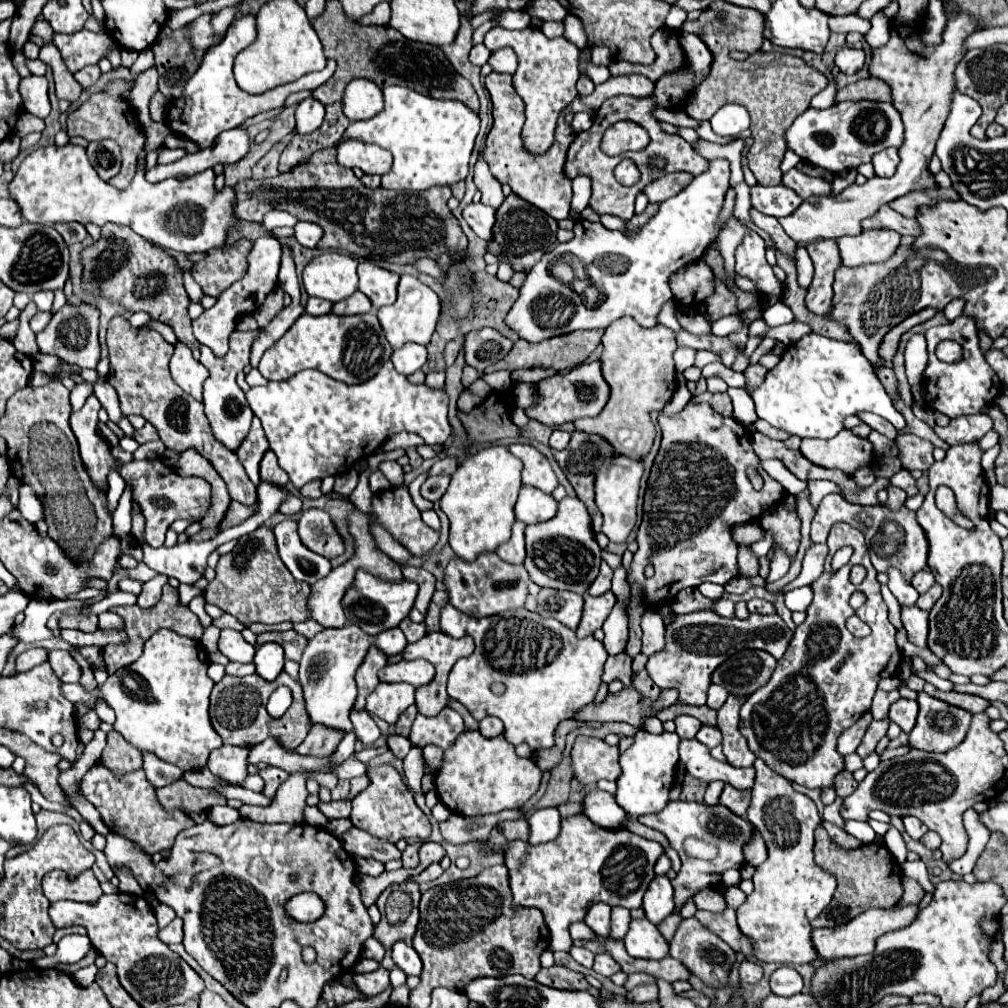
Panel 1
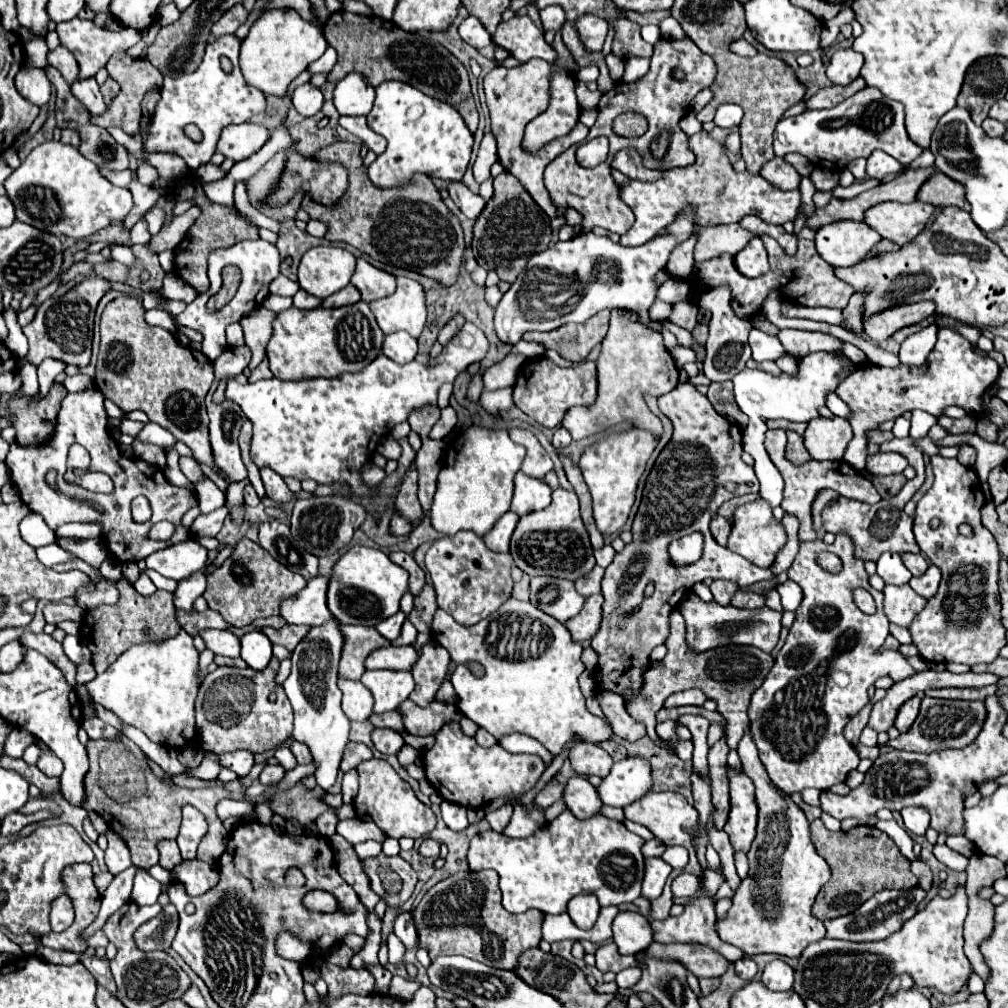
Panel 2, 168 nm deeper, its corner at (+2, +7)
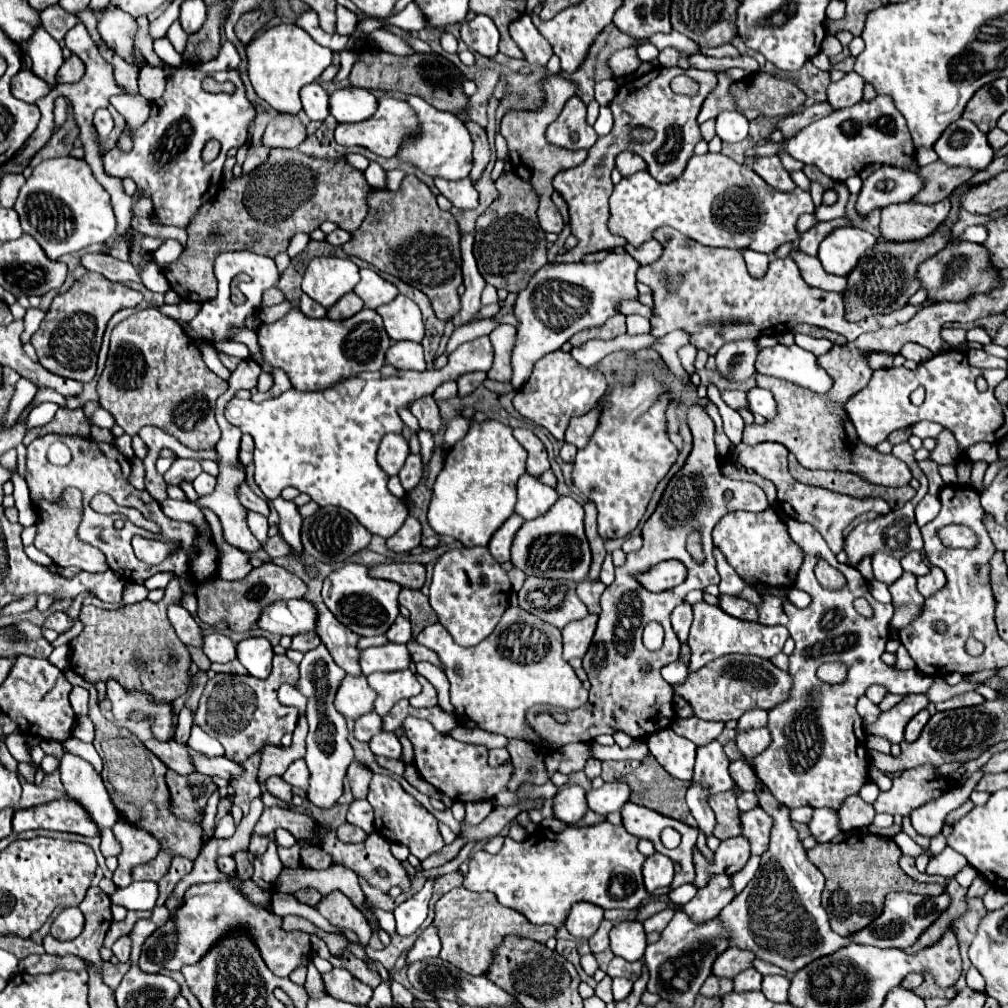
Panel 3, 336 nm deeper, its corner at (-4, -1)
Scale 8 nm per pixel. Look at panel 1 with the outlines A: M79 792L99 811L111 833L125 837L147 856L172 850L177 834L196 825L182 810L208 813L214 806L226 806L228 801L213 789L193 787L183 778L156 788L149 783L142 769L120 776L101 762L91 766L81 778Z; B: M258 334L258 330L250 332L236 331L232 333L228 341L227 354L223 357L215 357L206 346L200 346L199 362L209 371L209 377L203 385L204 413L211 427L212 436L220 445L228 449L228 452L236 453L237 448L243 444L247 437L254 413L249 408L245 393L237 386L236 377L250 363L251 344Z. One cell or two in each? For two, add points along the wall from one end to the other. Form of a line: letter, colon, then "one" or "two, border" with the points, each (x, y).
A: two, border (156, 788), (156, 797), (165, 808), (168, 810), (181, 810)
B: one

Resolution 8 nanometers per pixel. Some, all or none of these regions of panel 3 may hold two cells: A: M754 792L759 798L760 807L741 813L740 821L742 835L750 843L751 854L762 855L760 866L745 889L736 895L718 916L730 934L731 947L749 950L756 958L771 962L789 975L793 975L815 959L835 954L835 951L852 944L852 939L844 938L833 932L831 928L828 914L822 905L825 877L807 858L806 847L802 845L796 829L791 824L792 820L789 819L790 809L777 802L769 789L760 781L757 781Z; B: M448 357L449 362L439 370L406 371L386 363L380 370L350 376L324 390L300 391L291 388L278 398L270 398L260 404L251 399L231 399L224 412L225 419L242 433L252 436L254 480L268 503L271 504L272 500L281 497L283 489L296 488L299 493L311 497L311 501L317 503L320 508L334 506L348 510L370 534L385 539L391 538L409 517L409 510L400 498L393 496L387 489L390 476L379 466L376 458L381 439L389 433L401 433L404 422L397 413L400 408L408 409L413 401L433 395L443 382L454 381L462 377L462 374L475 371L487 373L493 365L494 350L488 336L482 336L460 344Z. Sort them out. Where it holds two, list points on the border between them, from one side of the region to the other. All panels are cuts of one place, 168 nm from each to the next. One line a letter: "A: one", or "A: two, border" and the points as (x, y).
A: two, border (760, 806), (773, 822), (769, 843), (762, 854)
B: one

